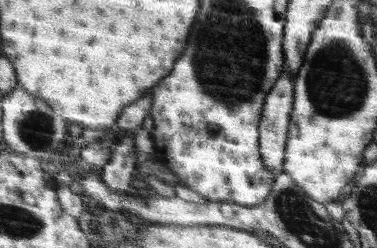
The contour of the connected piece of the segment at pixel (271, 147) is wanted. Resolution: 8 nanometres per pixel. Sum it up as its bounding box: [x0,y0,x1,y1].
[262,69,296,176]

